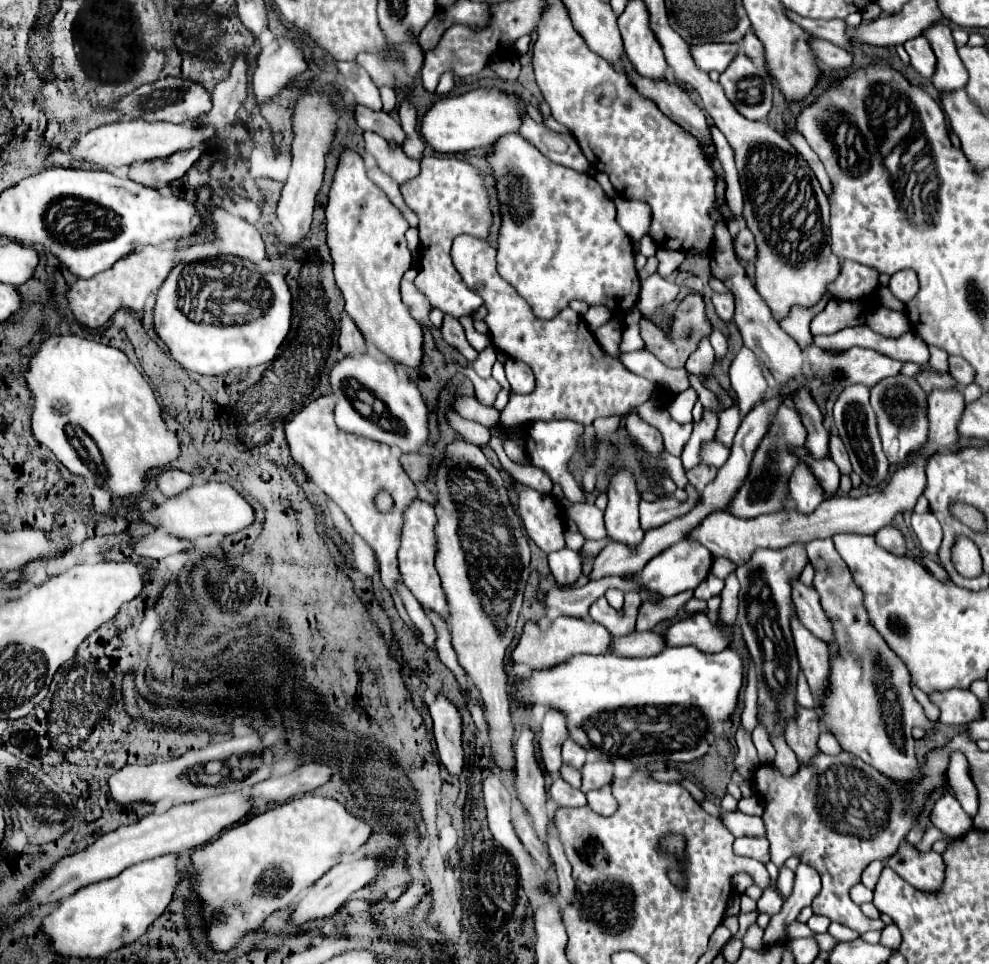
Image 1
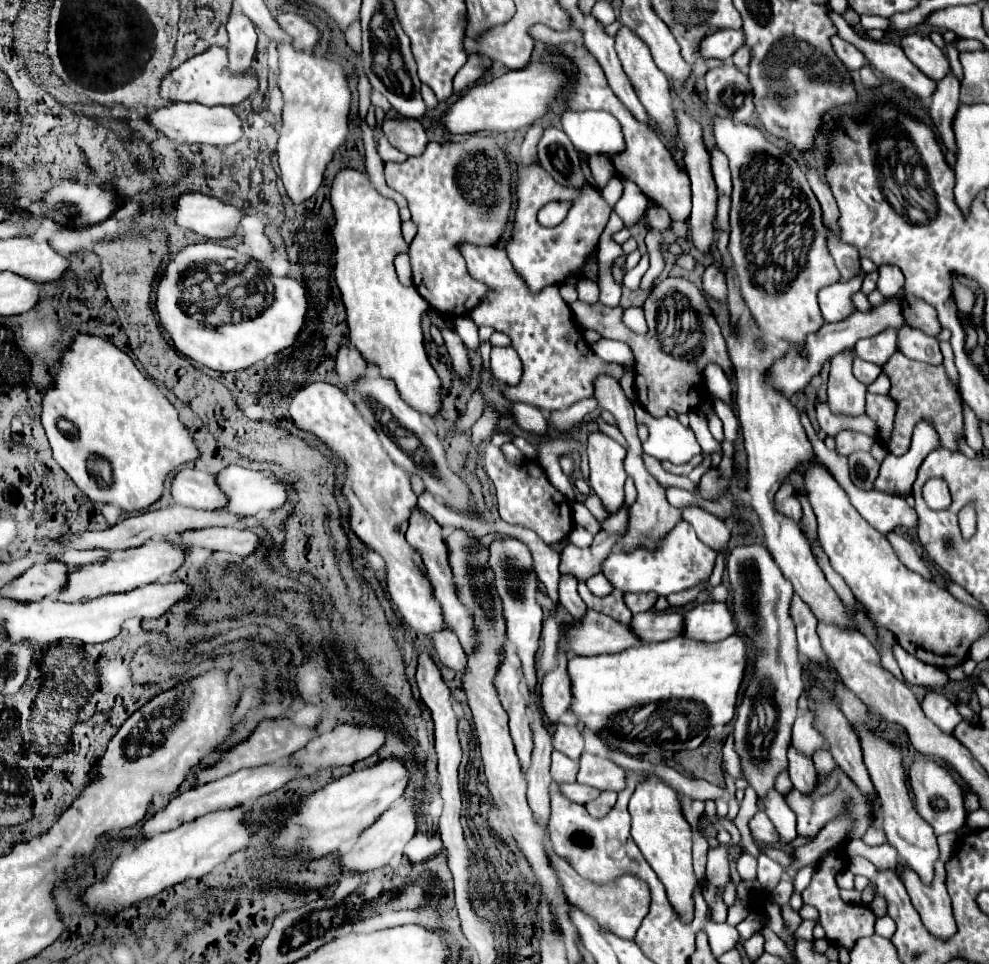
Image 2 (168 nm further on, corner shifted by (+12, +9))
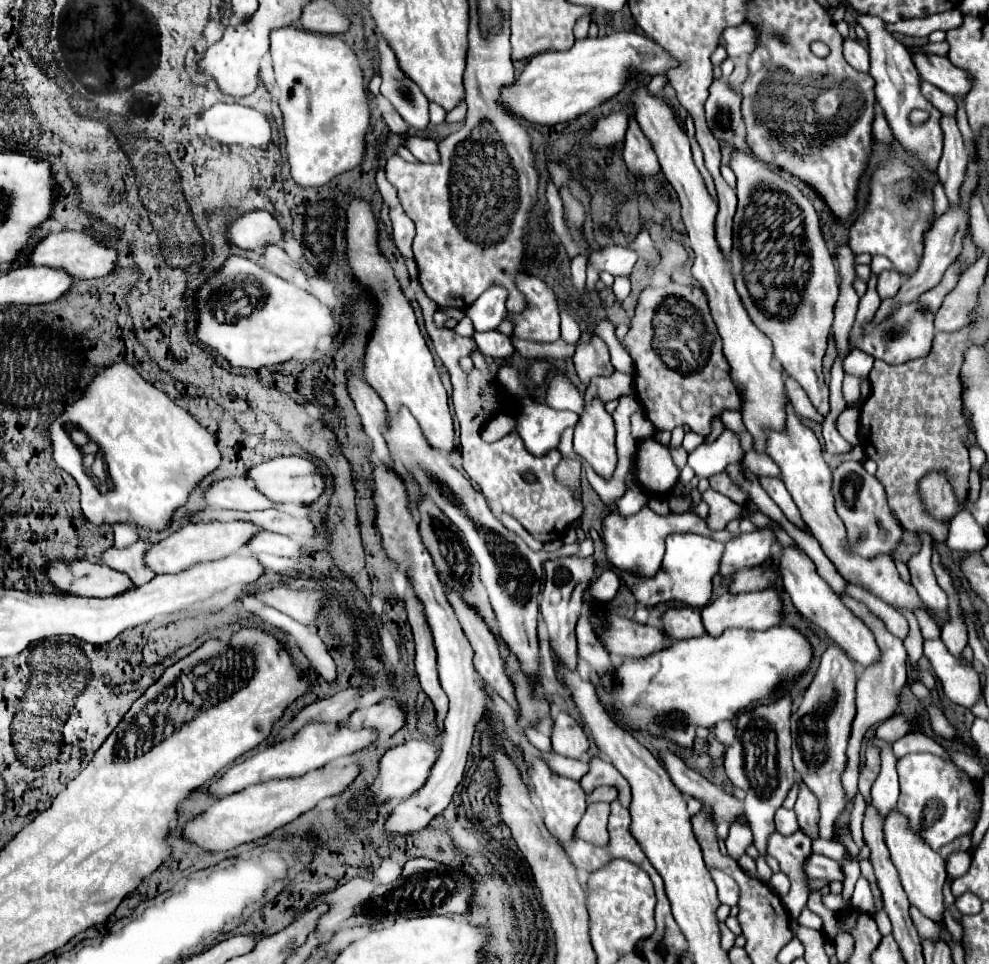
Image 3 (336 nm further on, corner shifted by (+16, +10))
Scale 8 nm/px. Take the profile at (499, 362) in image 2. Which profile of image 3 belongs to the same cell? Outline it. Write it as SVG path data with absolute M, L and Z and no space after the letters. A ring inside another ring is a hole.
M486 331L486 333L474 333L474 341L478 349L494 359L508 359L514 353L514 347L510 343L510 337L498 333L498 331Z

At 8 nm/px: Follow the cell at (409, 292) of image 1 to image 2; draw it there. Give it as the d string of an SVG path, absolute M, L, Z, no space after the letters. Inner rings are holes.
M443 327L440 328L440 331L442 336L444 336L444 342L446 342L446 348L448 348L452 366L454 366L454 372L460 376L462 382L468 382L470 380L470 372L472 372L468 348L464 346L464 342L460 340L460 336L456 332L450 332L450 330L446 330Z

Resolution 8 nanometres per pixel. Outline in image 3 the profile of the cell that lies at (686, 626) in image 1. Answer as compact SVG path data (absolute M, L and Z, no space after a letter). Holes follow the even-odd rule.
M764 589L764 591L754 591L754 593L724 593L718 599L714 599L712 603L704 605L700 609L702 615L702 625L706 629L706 635L710 637L720 637L724 633L724 629L768 629L774 625L780 625L782 621L782 605L780 605L780 597L772 591L772 589Z

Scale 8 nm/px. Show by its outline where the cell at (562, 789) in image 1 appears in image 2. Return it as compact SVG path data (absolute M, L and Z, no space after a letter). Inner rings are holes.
M578 782L562 784L560 790L566 798L570 798L572 802L578 802L578 804L586 804L586 802L590 802L590 800L594 800L602 794L602 790L596 790L592 786L584 786L584 784L578 784Z

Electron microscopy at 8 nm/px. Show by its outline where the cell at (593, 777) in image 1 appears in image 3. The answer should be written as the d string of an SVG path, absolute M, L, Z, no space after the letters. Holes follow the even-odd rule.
M590 757L588 759L588 773L580 779L580 785L586 793L600 787L600 785L610 785L610 787L616 787L620 791L620 803L624 807L630 805L630 785L628 781L614 769L612 763L608 761L602 761L600 757Z

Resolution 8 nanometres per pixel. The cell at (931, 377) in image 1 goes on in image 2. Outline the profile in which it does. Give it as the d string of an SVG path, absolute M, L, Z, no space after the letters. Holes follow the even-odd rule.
M900 352L892 354L890 360L882 366L882 372L890 378L890 390L888 396L896 402L896 418L894 418L894 428L892 436L888 440L888 450L894 456L906 454L910 448L912 440L912 430L920 420L928 420L934 430L940 436L940 446L952 452L958 452L958 438L964 436L964 416L962 416L962 400L948 378L944 366L932 366L924 362L910 360L902 356Z

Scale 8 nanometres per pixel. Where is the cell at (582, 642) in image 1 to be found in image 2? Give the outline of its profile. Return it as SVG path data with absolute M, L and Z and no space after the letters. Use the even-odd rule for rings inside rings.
M588 610L584 622L566 630L566 646L570 654L616 654L638 646L640 638L632 632L630 624L616 622L614 618Z

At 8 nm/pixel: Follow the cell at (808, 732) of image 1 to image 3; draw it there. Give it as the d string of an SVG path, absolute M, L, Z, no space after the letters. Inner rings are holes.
M798 779L798 799L794 805L794 811L798 815L798 823L800 827L812 837L816 839L816 825L818 825L818 817L816 817L816 795L804 785L802 779Z

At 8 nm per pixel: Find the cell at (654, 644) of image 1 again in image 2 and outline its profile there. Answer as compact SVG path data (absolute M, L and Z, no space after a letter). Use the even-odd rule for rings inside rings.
M642 612L630 624L642 642L664 642L684 634L684 614L680 612Z

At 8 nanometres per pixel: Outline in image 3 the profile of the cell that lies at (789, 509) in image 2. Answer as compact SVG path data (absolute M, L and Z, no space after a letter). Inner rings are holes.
M758 527L754 533L734 535L730 541L726 541L726 551L724 551L722 561L720 561L720 573L730 575L738 569L750 569L750 567L756 567L756 565L764 563L770 557L770 549L776 541L778 541L778 537L776 537L772 527Z

